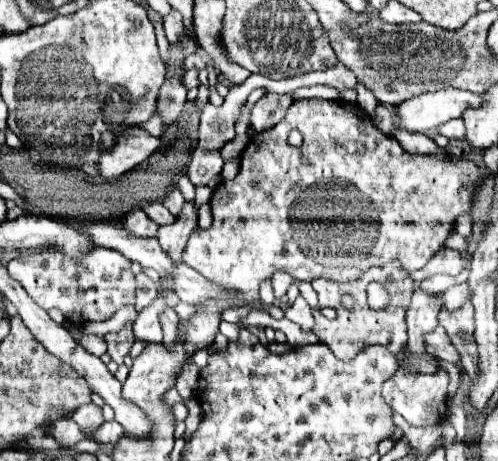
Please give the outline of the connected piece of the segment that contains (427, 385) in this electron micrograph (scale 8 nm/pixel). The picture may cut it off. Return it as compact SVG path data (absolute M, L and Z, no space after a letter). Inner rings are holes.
M398 368L398 372L384 382L382 396L386 404L404 416L404 420L410 426L430 426L446 418L448 414L448 384L450 376L444 368L438 368L432 376L428 374L406 374L404 368Z

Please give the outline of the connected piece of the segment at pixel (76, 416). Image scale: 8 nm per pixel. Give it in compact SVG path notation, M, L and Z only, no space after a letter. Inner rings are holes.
M86 404L82 408L78 408L74 414L72 414L72 420L82 428L82 432L90 434L94 428L98 428L104 418L102 418L102 408L94 406L94 404Z

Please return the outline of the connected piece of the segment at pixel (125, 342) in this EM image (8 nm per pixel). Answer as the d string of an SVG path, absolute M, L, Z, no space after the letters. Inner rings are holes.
M126 324L124 330L120 330L118 334L106 334L104 342L108 346L108 354L116 364L122 364L124 356L130 352L132 344L134 344L134 336L132 336L132 324Z

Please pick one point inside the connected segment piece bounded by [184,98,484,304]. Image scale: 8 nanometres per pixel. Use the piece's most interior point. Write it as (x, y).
(403, 206)

